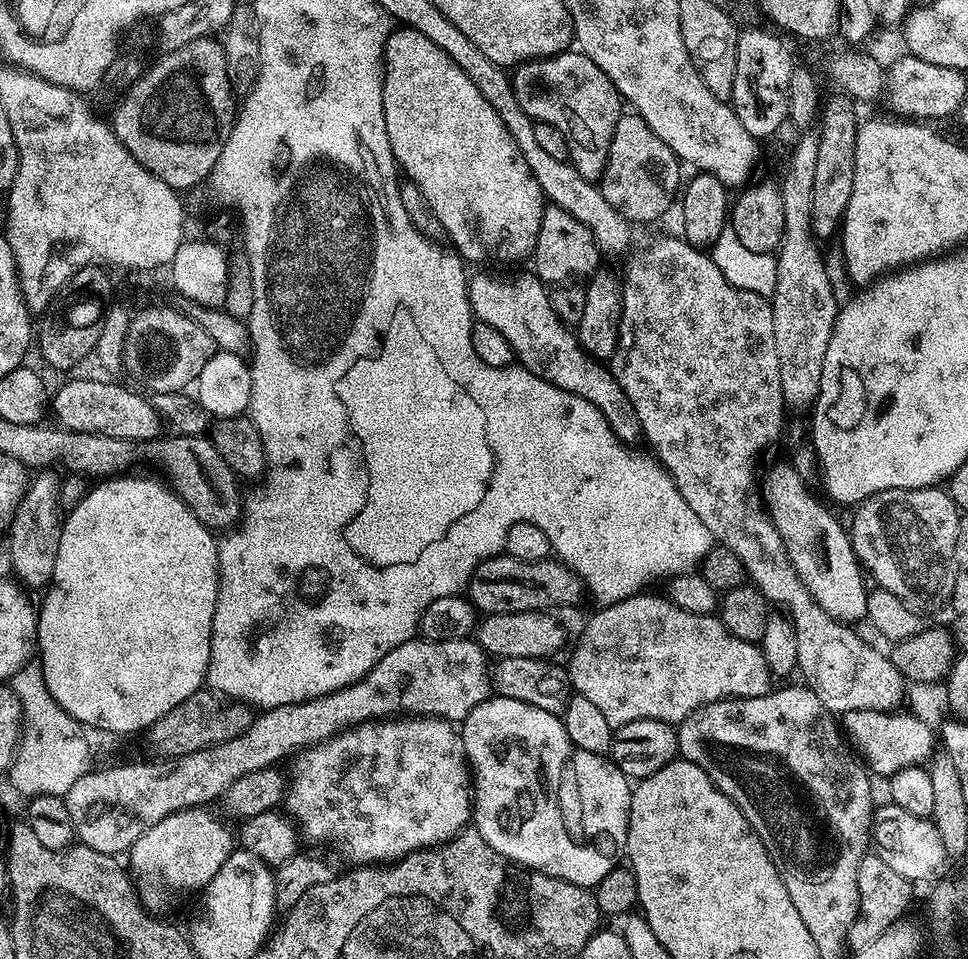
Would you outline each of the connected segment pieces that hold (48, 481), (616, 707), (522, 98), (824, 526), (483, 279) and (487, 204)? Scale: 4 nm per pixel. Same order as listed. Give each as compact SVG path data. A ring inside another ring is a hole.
M40 474L28 485L12 523L7 529L8 556L12 559L12 568L16 571L15 579L25 589L43 589L54 574L54 558L58 558L58 542L62 527L62 509L58 495L57 477L52 474Z
M637 594L625 600L619 600L618 603L605 608L597 607L595 609L596 613L585 622L584 629L580 632L580 641L577 642L576 649L573 650L568 664L566 663L568 679L575 695L590 698L590 702L594 702L594 706L598 706L598 710L602 710L602 715L606 717L606 722L610 722L612 729L615 730L621 728L624 724L638 722L639 720L661 720L667 724L679 726L690 714L694 714L699 708L704 708L708 704L714 704L719 700L758 698L773 691L774 677L772 671L768 669L768 663L760 644L742 642L742 638L734 638L734 634L730 634L730 630L726 630L724 623L715 615L703 616L702 614L687 612L673 604L671 599L662 594L652 598L647 596L646 594Z
M565 50L557 56L526 60L515 65L510 79L518 106L522 106L533 122L549 124L562 130L568 139L570 162L578 174L587 180L599 181L610 154L614 126L622 115L622 97L614 82L610 82L604 71L579 50Z
M791 463L776 464L768 473L763 473L758 487L762 497L762 503L770 519L774 522L774 530L782 538L786 546L786 554L790 554L790 562L794 562L794 570L798 570L798 578L810 590L814 602L826 610L835 620L841 622L856 622L852 620L863 621L868 615L868 593L869 589L864 588L865 573L862 571L862 565L856 559L856 551L852 549L851 535L832 517L833 509L831 507L823 508L816 501L814 493L808 489L809 481L799 476L797 470L792 468Z
M473 271L468 278L468 297L473 317L479 323L494 326L494 330L500 331L502 338L510 342L519 367L530 370L535 376L542 377L549 384L561 388L563 392L573 392L574 395L589 400L604 415L610 430L623 444L635 445L635 440L639 441L642 433L638 414L634 406L630 406L630 398L626 398L622 386L618 386L611 371L599 361L592 360L588 353L582 350L575 331L569 325L561 323L558 316L554 314L552 297L544 281L531 271L528 272L512 272L509 276L495 276L492 272Z
M397 27L384 43L382 106L386 114L386 134L390 138L390 146L399 171L403 175L405 172L408 175L405 177L422 190L430 210L434 210L438 222L442 222L445 237L449 241L452 239L451 247L468 262L472 262L472 260L527 261L538 242L538 230L542 226L542 214L546 207L545 194L538 186L530 166L526 166L526 158L522 158L522 150L518 150L514 138L510 138L510 130L506 130L506 126L502 126L502 118L498 118L494 106L490 106L490 102L486 102L486 98L482 98L478 86L474 86L474 82L470 82L470 78L466 78L466 74L462 70L458 70L458 66L454 66L454 58L450 58L450 54L446 54L446 50L438 50L438 46L434 46L434 42L430 42L430 38L426 38L426 34L418 34L418 30L413 28Z

